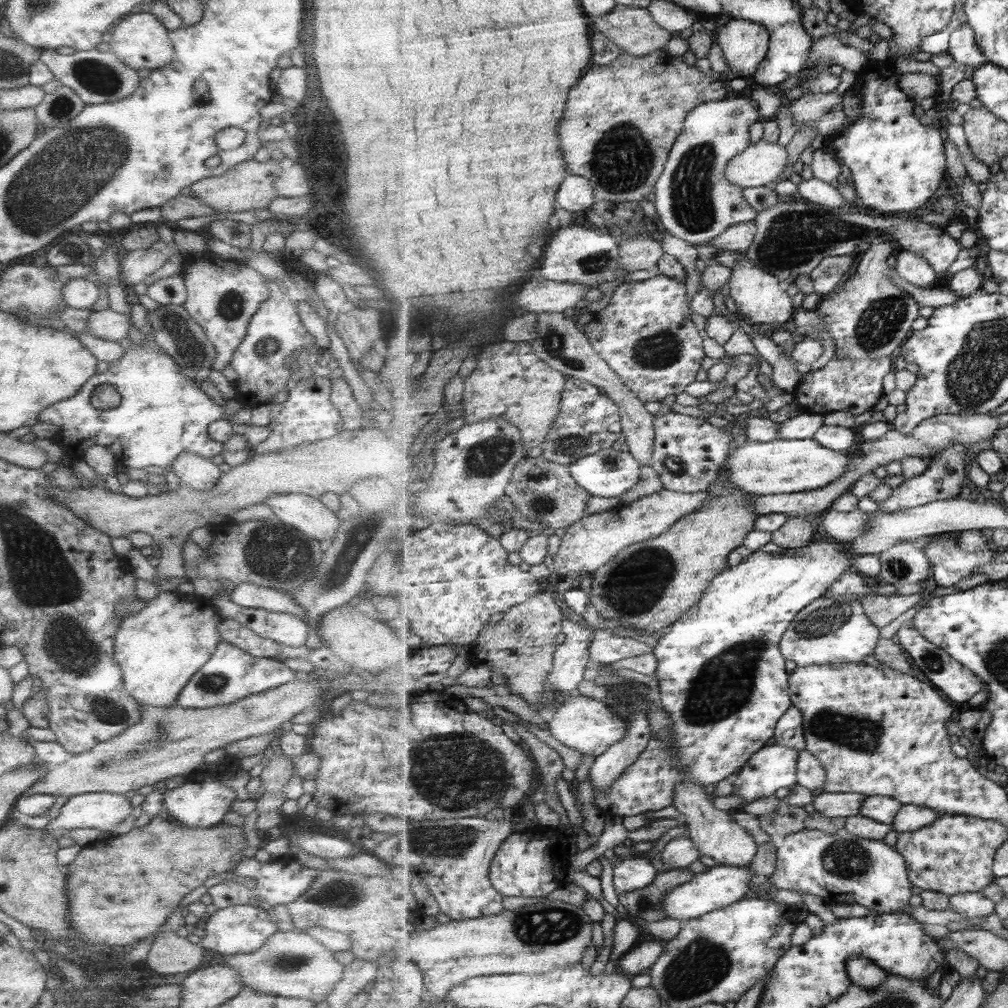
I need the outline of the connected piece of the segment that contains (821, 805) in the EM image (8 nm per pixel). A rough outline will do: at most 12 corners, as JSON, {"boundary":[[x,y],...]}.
{"boundary":[[822,792],[813,807],[825,817],[861,812],[867,797],[853,792]]}

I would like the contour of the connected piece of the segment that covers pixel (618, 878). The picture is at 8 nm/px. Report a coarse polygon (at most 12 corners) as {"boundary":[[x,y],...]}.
{"boundary":[[638,856],[613,867],[617,894],[643,890],[660,872]]}

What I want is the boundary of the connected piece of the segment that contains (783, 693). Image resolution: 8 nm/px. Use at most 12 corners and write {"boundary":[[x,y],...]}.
{"boundary":[[846,542],[752,551],[654,646],[672,736],[595,806],[673,806],[792,708],[780,642]]}

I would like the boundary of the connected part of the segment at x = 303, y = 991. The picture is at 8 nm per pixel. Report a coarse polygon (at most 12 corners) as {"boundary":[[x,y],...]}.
{"boundary":[[276,930],[223,956],[242,989],[323,1001],[343,965],[307,933]]}

